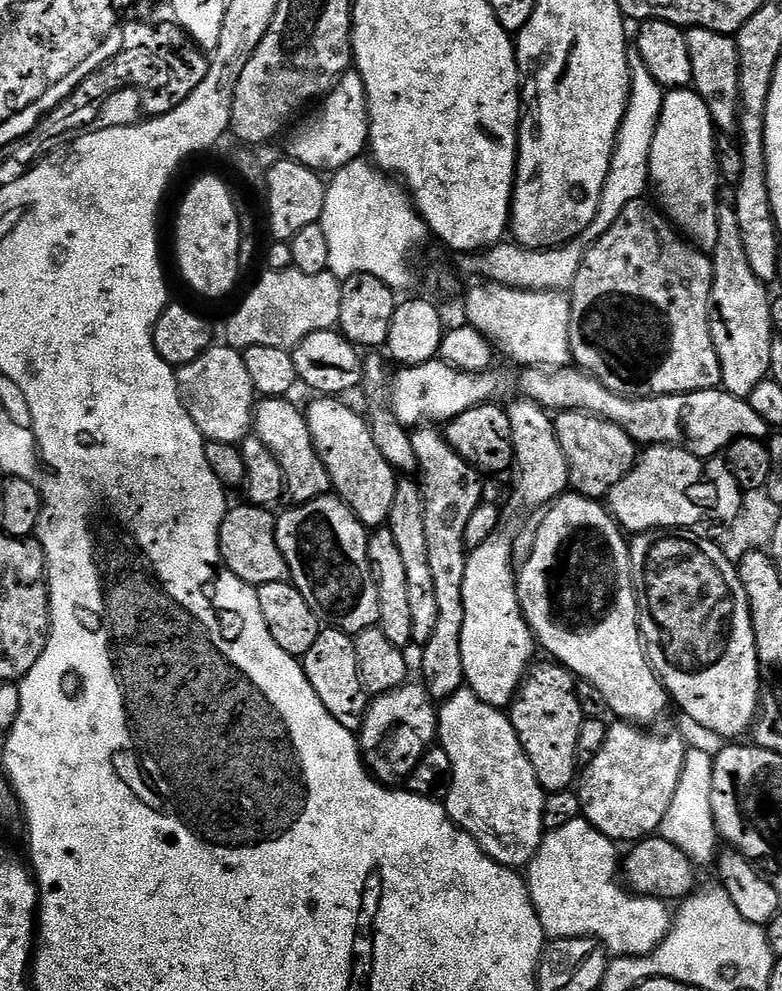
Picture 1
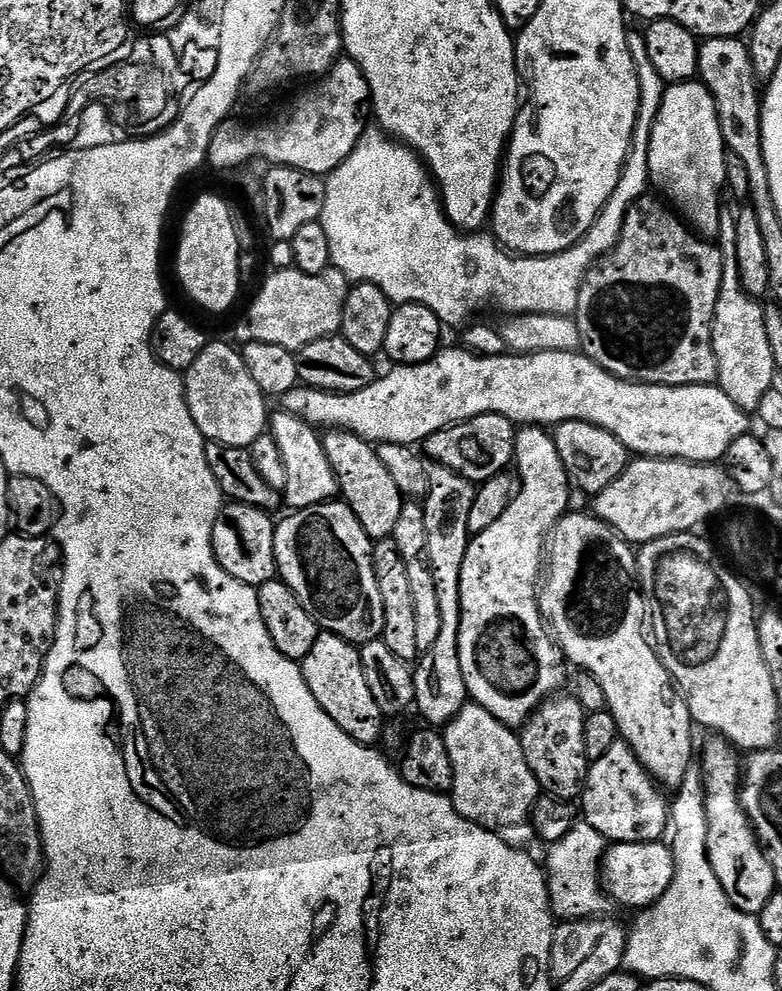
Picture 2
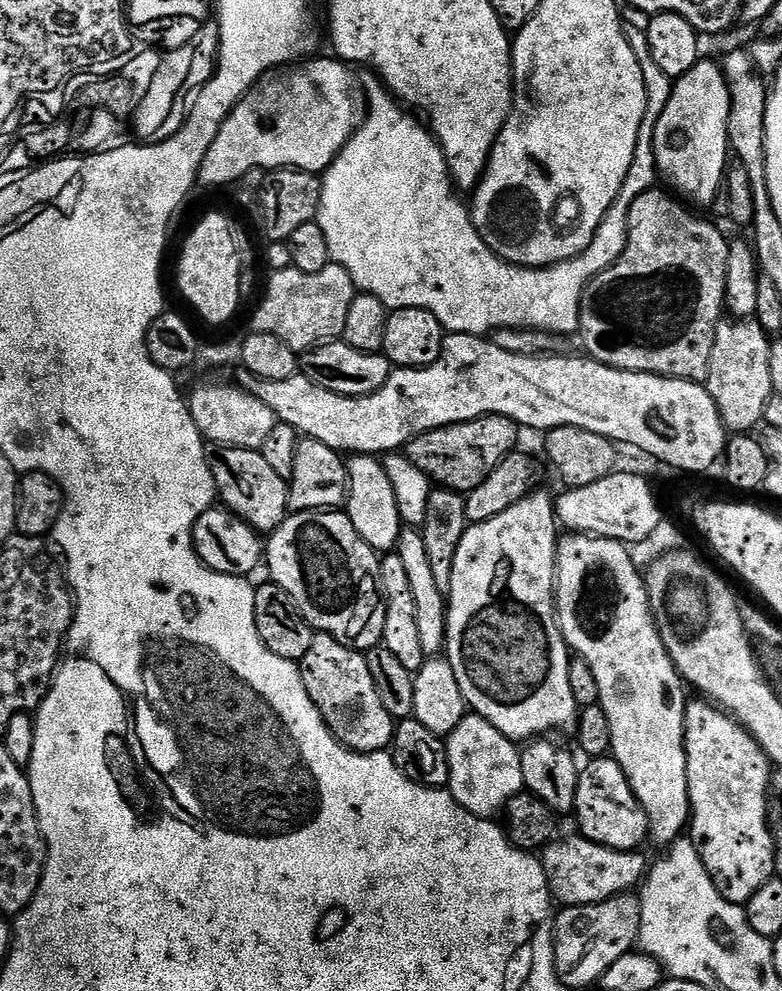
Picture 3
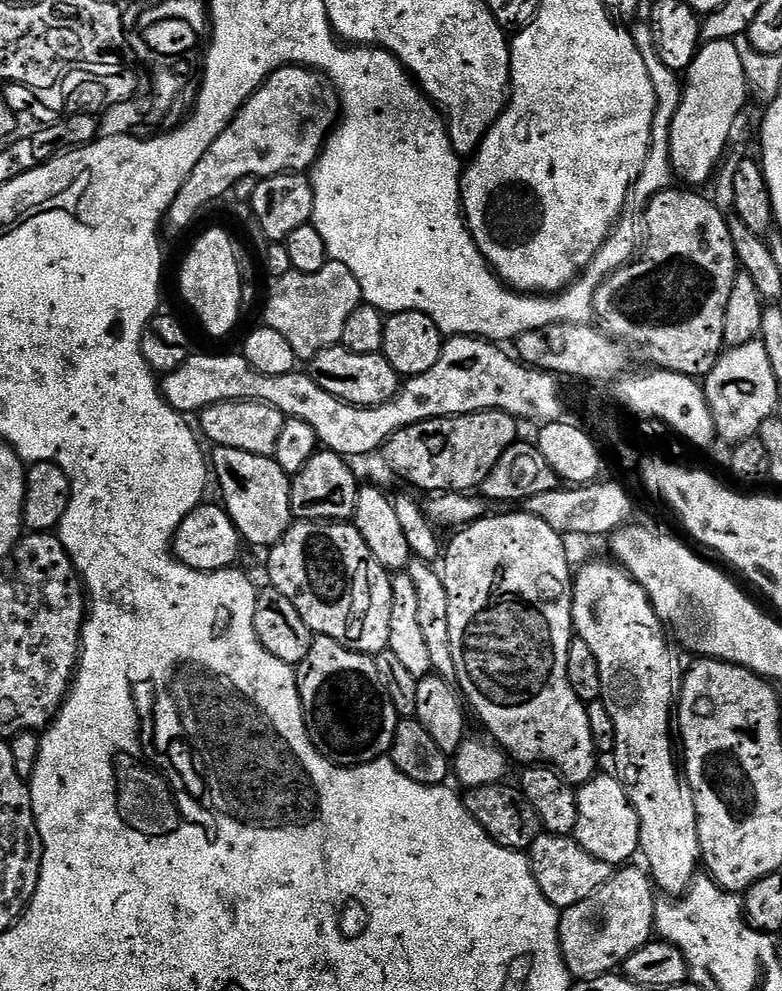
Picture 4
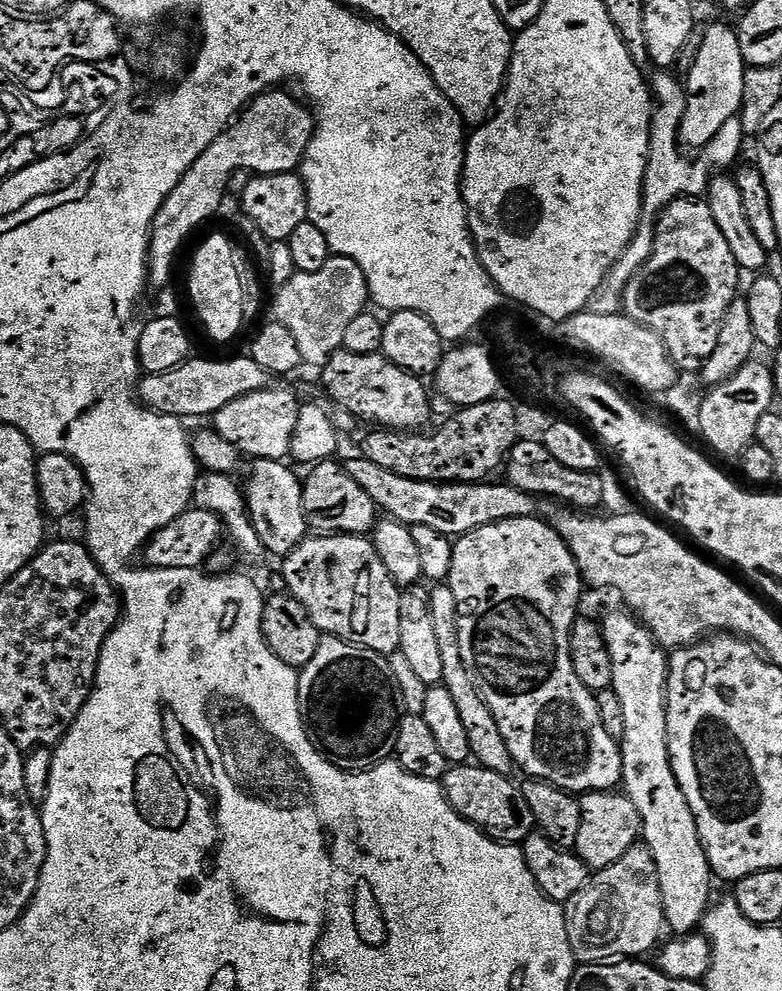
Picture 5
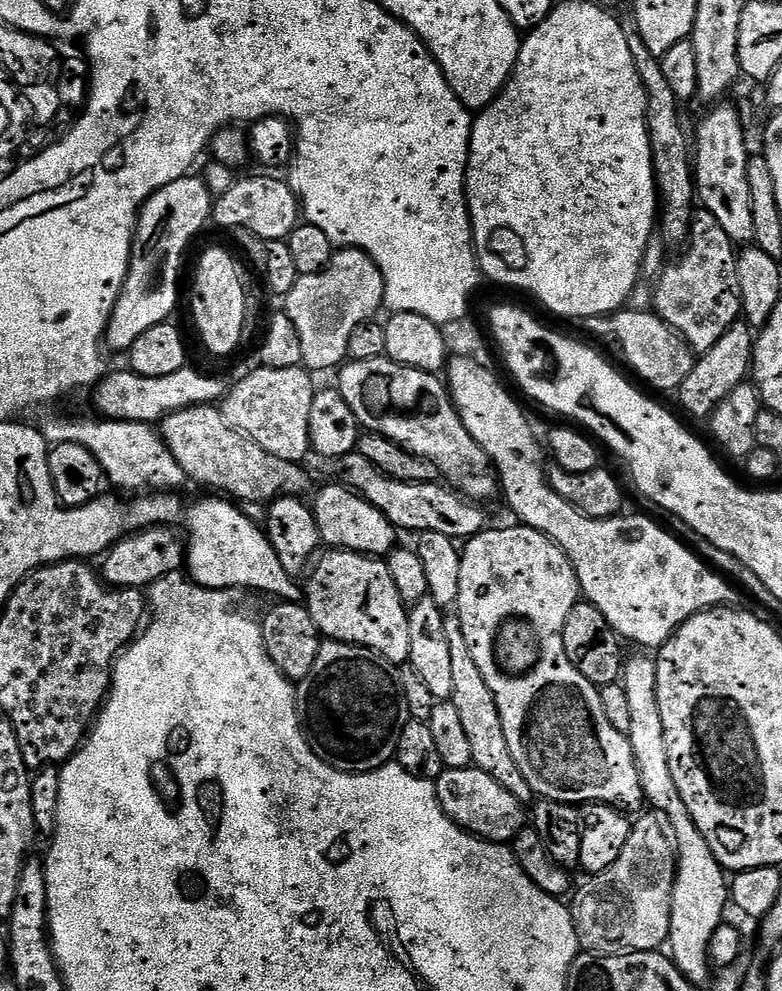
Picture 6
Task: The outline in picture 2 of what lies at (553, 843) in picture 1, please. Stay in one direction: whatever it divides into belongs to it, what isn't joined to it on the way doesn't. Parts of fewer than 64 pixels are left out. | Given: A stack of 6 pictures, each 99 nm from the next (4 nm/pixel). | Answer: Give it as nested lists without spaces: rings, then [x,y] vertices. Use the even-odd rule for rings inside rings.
[[[577,822],[557,844],[551,845],[546,860],[546,875],[548,877],[548,897],[552,903],[553,913],[561,921],[590,920],[600,918],[610,908],[610,901],[604,895],[603,888],[598,883],[598,865],[604,854],[606,841],[594,826]]]

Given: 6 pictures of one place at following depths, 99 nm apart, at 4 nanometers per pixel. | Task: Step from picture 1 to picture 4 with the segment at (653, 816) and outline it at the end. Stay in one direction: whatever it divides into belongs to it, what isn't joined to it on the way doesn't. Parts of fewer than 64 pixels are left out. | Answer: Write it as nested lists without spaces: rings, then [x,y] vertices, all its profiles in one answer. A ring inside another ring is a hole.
[[[597,774],[585,784],[579,785],[578,826],[574,838],[594,858],[613,866],[624,866],[632,855],[640,852],[640,819],[638,810],[628,797],[628,790],[619,775],[603,776]]]

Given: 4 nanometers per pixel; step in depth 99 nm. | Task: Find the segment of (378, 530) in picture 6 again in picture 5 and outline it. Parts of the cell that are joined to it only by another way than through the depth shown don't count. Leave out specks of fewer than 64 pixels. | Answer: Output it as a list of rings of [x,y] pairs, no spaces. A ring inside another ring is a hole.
[[[330,459],[315,465],[309,471],[312,473],[303,477],[302,510],[308,519],[308,527],[316,534],[367,537],[378,523],[376,503],[362,486],[358,486],[358,482],[354,482],[354,478],[350,478],[347,467],[336,463],[335,459]]]

